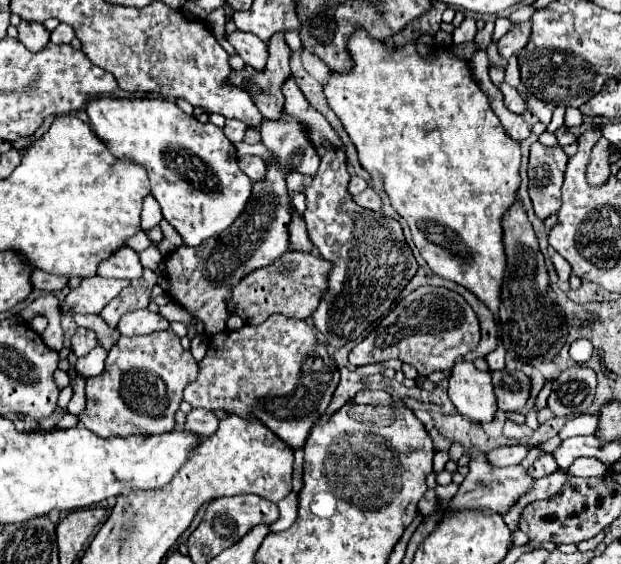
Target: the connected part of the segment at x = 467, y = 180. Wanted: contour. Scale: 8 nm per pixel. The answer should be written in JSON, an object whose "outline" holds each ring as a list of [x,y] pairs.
{"outline":[[[358,31],[348,45],[354,67],[346,75],[332,73],[330,83],[324,85],[324,95],[356,145],[360,165],[372,177],[382,179],[392,207],[406,219],[412,239],[428,267],[436,275],[474,293],[492,311],[498,323],[500,289],[506,271],[502,217],[518,201],[520,143],[506,133],[500,119],[490,109],[468,63],[452,59],[446,49],[438,49],[440,59],[424,63],[424,59],[416,55],[414,43],[406,43],[392,53],[382,43]]]}

